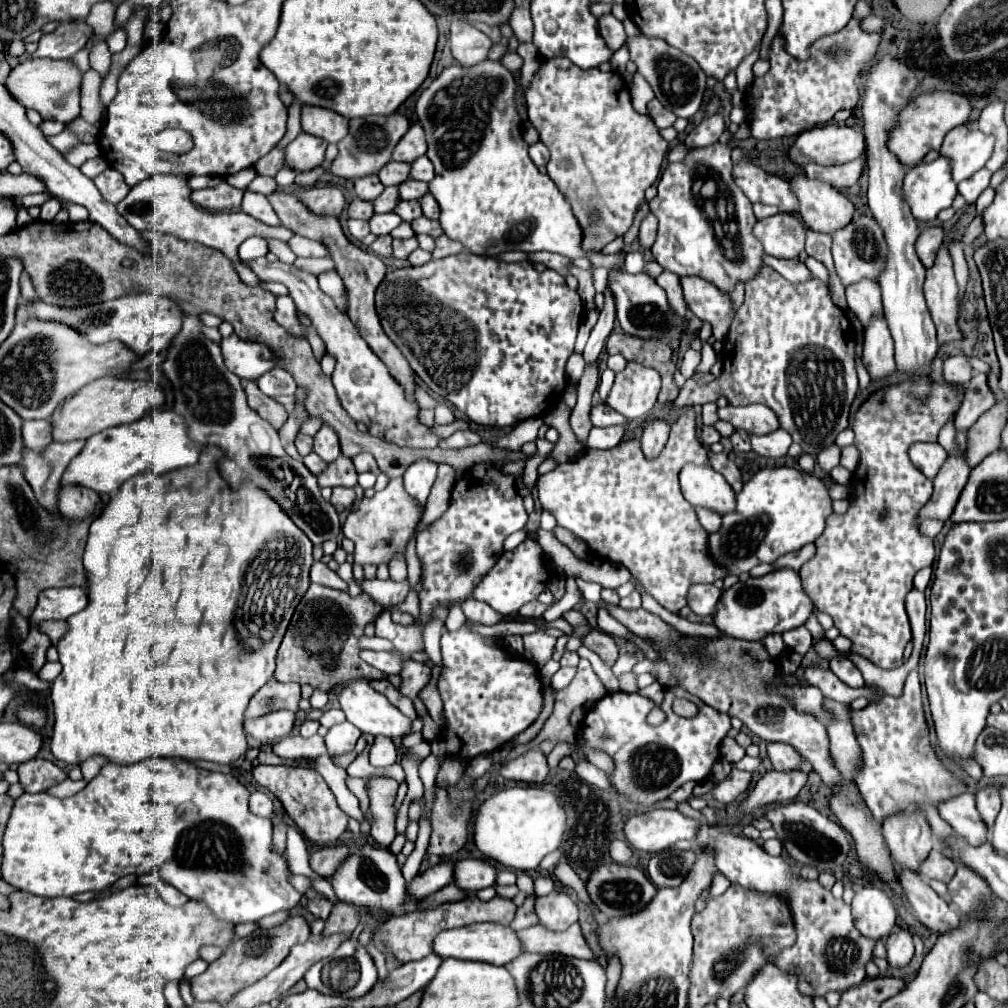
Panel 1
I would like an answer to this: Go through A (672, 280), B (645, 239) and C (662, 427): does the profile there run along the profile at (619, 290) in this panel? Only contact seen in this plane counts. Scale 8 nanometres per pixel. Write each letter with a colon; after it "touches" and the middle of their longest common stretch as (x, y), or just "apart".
A: touches (667, 299)
B: apart
C: apart

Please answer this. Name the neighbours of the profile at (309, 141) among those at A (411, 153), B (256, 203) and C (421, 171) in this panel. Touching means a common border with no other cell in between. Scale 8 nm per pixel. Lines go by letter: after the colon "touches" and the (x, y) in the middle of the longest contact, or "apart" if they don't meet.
A: apart
B: apart
C: apart

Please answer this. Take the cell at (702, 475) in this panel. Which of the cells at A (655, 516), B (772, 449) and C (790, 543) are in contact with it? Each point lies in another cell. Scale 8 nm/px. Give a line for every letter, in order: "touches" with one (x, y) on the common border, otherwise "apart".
A: touches (679, 482)
B: apart
C: touches (732, 509)

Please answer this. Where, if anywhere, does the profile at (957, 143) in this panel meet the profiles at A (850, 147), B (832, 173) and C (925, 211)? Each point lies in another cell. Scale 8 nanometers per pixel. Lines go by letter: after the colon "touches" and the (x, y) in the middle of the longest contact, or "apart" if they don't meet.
A: apart
B: apart
C: touches (950, 168)

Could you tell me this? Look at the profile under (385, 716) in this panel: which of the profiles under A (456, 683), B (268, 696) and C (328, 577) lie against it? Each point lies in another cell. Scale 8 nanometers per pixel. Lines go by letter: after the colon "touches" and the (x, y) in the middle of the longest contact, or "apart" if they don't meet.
A: apart
B: apart
C: apart

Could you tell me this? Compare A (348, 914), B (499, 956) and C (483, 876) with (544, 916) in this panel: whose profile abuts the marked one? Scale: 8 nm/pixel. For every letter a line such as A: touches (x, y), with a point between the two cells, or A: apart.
A: apart
B: apart
C: apart

